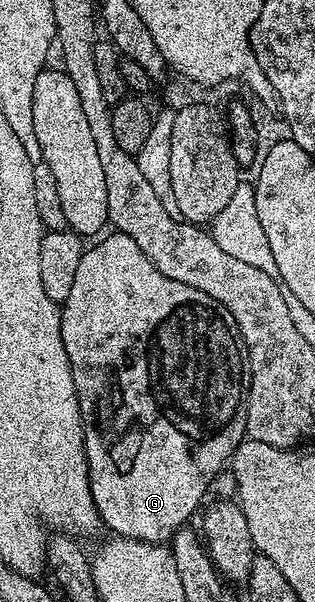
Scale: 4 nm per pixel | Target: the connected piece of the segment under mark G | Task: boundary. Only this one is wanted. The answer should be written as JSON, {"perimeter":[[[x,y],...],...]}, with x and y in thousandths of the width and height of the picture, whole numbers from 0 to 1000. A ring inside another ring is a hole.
{"perimeter":[[[381,387],[356,389],[311,395],[298,410],[273,409],[260,415],[251,449],[238,452],[238,473],[213,492],[213,500],[190,505],[200,580],[213,580],[213,600],[225,606],[225,626],[238,633],[238,653],[251,659],[289,826],[302,832],[302,846],[324,870],[337,877],[349,875],[359,880],[349,884],[387,895],[521,904],[546,897],[549,887],[571,875],[603,867],[600,860],[613,854],[629,854],[632,844],[654,834],[651,821],[660,819],[676,794],[711,776],[717,781],[721,771],[740,761],[740,748],[781,728],[784,673],[797,646],[790,575],[778,571],[778,561],[740,522],[708,507],[695,507],[683,493],[657,493],[657,487],[632,487],[632,480],[606,480],[606,473],[581,473],[581,467],[556,467],[543,458],[505,453],[467,420],[454,420],[454,414],[441,414],[441,407],[416,400],[416,394]]]}

